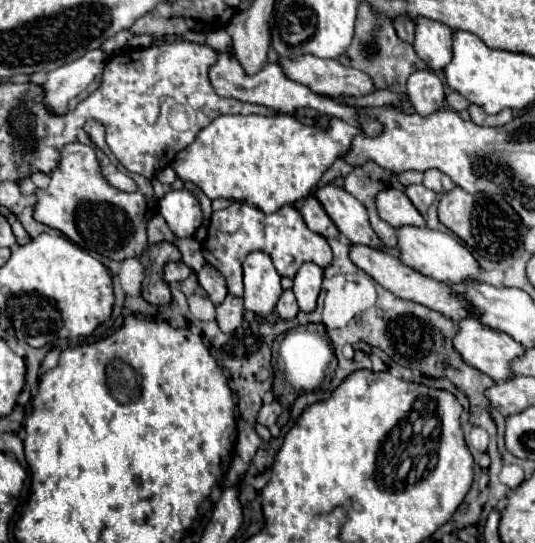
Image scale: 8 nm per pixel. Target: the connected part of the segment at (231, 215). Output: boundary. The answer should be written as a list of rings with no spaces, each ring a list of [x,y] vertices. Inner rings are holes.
[[[233,202],[229,208],[213,212],[207,240],[203,242],[203,256],[211,262],[227,280],[227,288],[235,296],[243,296],[243,270],[241,262],[253,250],[267,252],[273,258],[273,264],[281,276],[293,278],[303,262],[315,262],[325,268],[331,264],[331,248],[321,234],[315,234],[307,228],[303,216],[293,206],[283,206],[273,214],[263,214],[259,208]]]

